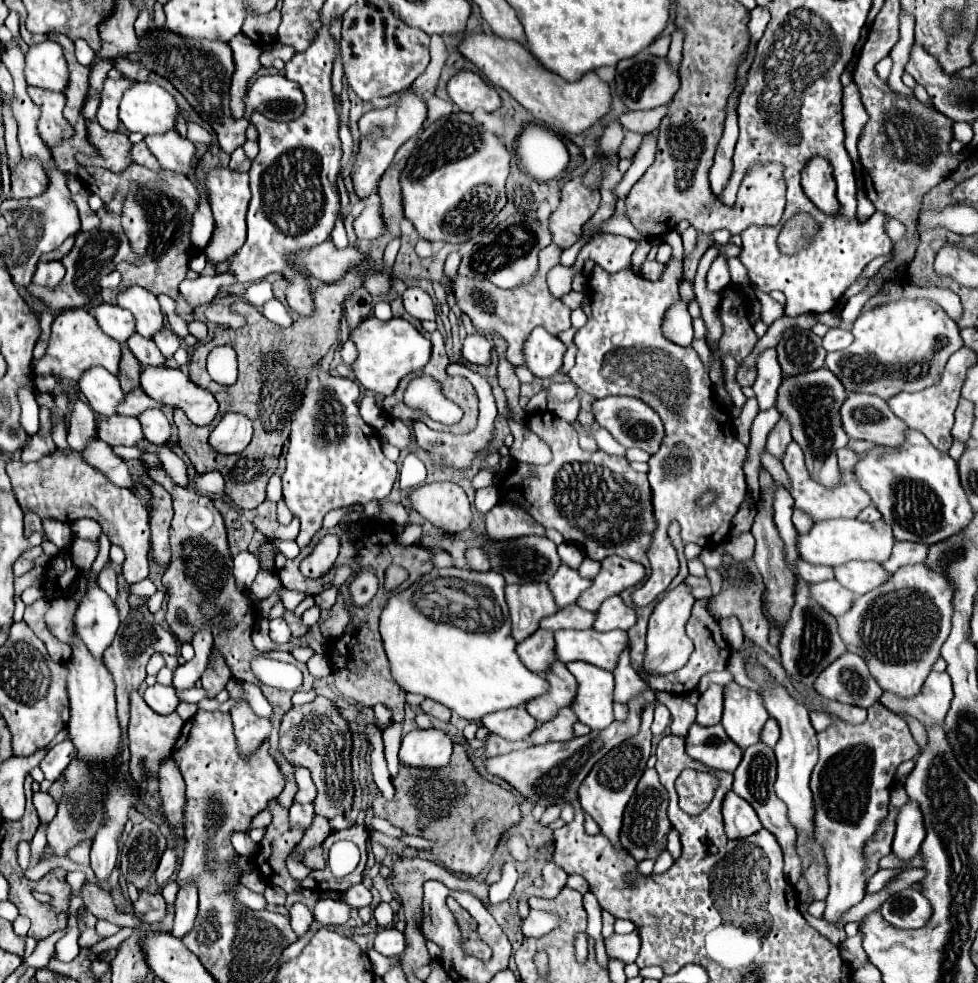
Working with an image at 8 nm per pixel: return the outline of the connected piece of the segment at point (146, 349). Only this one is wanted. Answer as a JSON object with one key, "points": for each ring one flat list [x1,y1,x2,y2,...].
{"points":[[137,332,135,336,131,336,127,340,127,346,129,350,135,354,135,358,141,362,141,364,149,364,149,366,159,366,159,364,165,364,165,358,163,354,159,352,159,348,155,346,155,342,151,338,141,338]]}

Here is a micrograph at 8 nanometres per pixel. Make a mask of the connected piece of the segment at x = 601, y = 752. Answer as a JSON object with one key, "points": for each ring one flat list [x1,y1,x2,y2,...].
{"points":[[647,686,643,692,639,692,633,700,627,702,629,712,623,722,613,722,605,730,593,730,587,736,573,738,567,742,549,742,543,746,531,746,527,750,517,750,503,756,487,758,485,766,491,774,507,780,533,804,545,804,545,806,565,804,577,798,579,784,585,780,585,776,589,774,589,770,597,760,601,760,617,744,629,740,629,736,637,736,641,726,641,704,649,704,649,700,657,700,655,690,651,686]]}

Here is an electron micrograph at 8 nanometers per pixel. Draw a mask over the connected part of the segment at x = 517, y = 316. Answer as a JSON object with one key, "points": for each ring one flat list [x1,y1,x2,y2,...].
{"points":[[539,266,537,276,529,284,513,288,513,290,501,290,493,286,489,280,481,282,481,280,473,280,461,274,451,276,451,288,453,288,457,306,471,318,477,332,485,336,497,332,507,342,505,358,513,366,523,364,523,342,527,340,527,336,531,334,535,326,543,326,551,334,559,334,571,328,571,322,569,322,571,308,567,308,563,302,553,298,547,288,547,272,551,268,553,266]]}

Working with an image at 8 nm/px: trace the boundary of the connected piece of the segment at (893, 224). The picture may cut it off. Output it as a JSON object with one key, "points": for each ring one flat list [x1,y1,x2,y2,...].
{"points":[[889,220,889,224,885,226,885,230,887,230,887,234,889,234,889,238,891,238,893,242,901,242,901,238,903,238,905,232,907,232,907,228,905,228,899,220]]}

